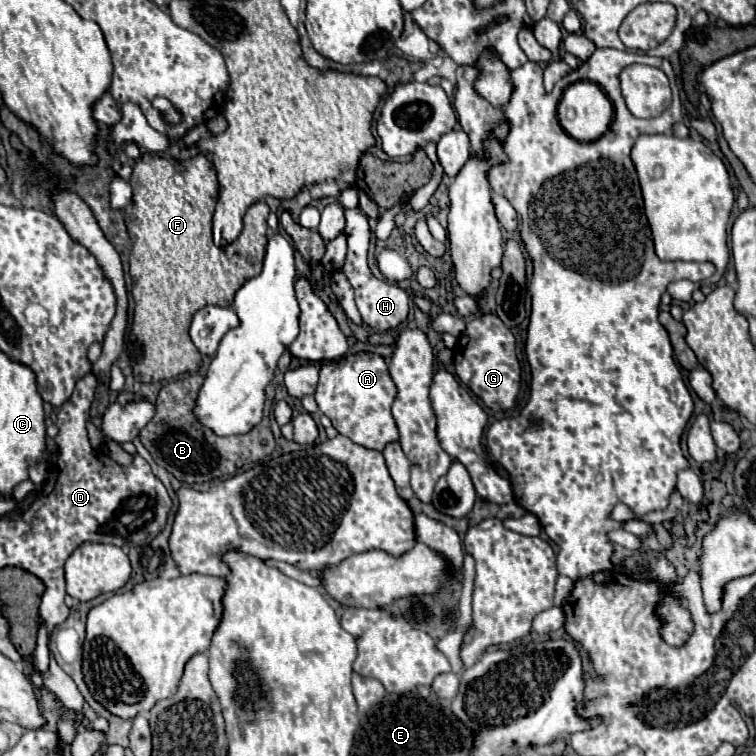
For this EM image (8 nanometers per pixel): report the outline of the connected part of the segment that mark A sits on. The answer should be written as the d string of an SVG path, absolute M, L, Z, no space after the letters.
M354 353L354 355L346 355L342 359L338 359L338 361L332 361L328 365L322 365L318 389L314 393L314 399L320 407L320 411L326 417L330 417L334 429L340 435L348 437L356 445L362 445L366 449L376 449L376 451L382 451L388 443L398 441L398 427L390 413L394 397L396 397L396 385L388 373L388 365L386 365L384 357L378 353Z

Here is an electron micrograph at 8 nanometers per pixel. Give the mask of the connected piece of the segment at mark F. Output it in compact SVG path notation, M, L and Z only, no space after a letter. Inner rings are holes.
M144 153L132 169L130 185L134 189L134 197L132 203L124 209L124 221L132 241L132 297L134 303L138 303L134 307L132 335L142 345L142 359L134 363L134 375L142 383L156 383L162 379L172 379L186 371L196 371L200 367L202 355L188 337L190 319L198 309L206 305L230 307L234 301L234 293L244 285L244 281L260 273L268 243L266 219L270 209L266 203L254 203L244 217L244 231L240 233L240 237L230 245L218 247L212 238L212 213L218 201L218 179L214 165L204 155L196 155L184 163L178 163L174 159Z

